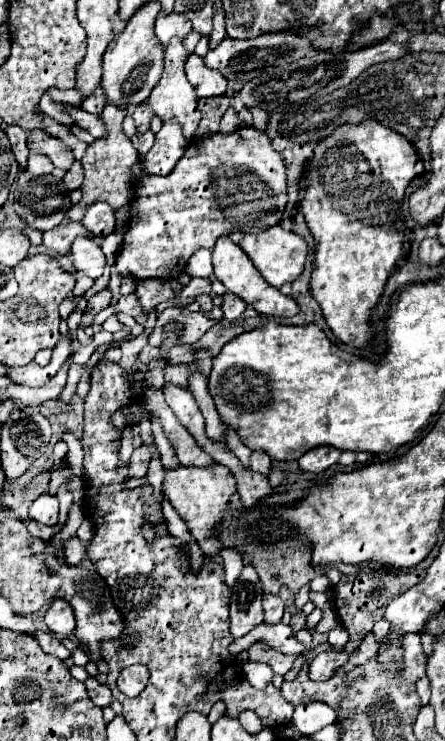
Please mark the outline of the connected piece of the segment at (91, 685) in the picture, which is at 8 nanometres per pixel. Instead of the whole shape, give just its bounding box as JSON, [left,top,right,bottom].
[85,678,113,708]

